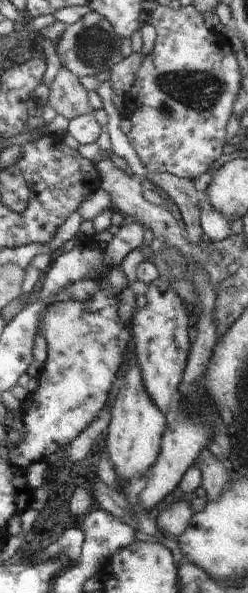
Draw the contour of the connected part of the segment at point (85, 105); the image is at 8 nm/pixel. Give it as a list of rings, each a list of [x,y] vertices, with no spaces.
[[[62,67],[50,85],[50,95],[46,103],[68,120],[94,111],[89,105],[89,92],[77,79],[74,73]]]

